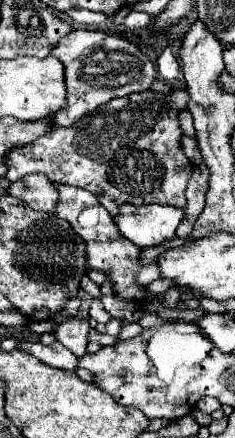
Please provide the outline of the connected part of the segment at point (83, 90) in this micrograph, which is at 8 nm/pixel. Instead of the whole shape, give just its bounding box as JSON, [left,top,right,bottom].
[50,30,156,126]

